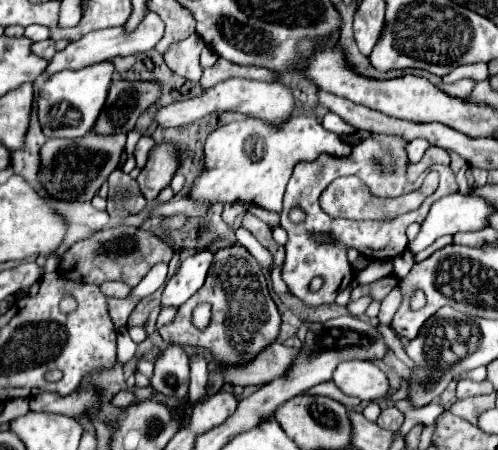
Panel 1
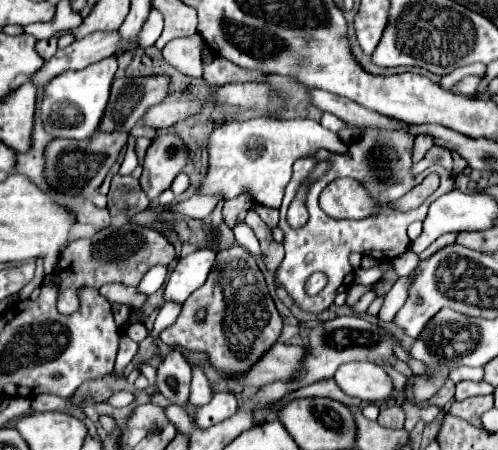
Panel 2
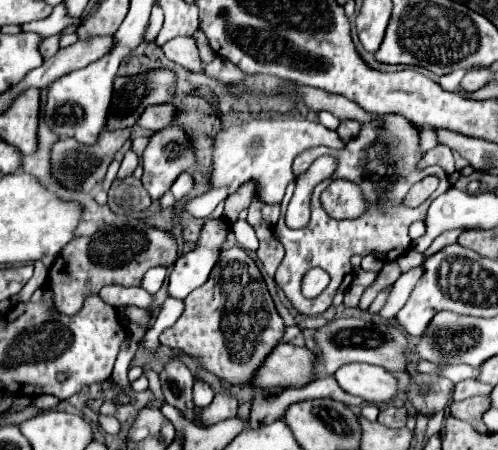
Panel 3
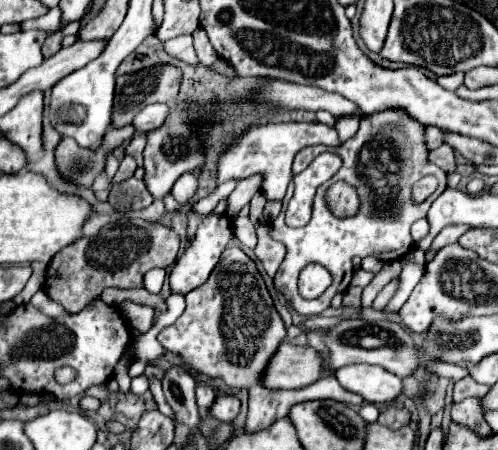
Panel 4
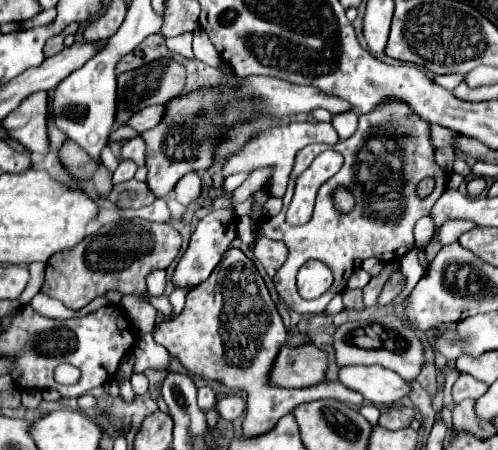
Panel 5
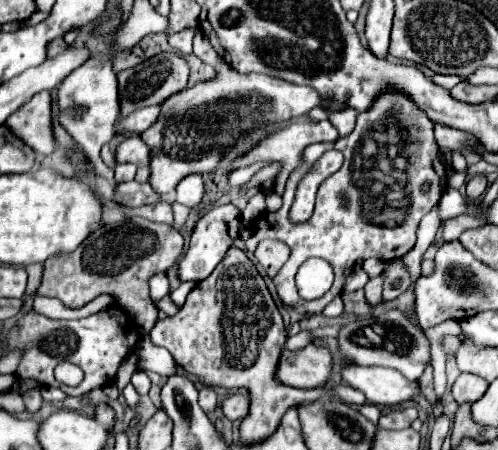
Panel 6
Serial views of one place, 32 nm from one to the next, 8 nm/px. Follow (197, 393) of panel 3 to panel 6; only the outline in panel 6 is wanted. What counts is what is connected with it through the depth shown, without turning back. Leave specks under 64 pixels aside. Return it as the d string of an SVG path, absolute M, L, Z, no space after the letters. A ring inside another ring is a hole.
M204 386L200 390L200 398L198 398L198 404L204 412L212 412L218 408L218 398L216 398L216 392L210 388L210 386Z

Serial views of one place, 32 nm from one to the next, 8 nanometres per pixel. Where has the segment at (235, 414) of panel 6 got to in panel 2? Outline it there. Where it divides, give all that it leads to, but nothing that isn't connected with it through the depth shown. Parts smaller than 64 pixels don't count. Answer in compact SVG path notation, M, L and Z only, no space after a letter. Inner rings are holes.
M216 392L212 400L206 406L200 406L194 410L194 426L200 430L206 430L226 418L230 418L238 408L238 402L234 394L230 392Z

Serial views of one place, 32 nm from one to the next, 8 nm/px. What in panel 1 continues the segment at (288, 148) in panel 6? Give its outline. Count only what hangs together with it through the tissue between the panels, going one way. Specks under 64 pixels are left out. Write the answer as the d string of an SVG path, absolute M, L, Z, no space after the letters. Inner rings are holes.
M294 116L284 128L274 130L262 120L238 120L218 126L204 142L204 170L188 188L188 198L198 204L244 202L270 212L282 212L282 196L298 162L314 162L320 154L350 156L352 146L338 134L328 132L312 116Z

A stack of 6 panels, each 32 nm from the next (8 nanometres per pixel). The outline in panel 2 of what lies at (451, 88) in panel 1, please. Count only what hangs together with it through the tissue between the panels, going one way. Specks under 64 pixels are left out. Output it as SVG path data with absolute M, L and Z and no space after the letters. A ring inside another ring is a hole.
M466 76L462 78L456 86L452 86L450 92L454 94L460 94L460 96L472 96L472 92L478 88L478 84L482 82L482 78L476 78L476 76Z

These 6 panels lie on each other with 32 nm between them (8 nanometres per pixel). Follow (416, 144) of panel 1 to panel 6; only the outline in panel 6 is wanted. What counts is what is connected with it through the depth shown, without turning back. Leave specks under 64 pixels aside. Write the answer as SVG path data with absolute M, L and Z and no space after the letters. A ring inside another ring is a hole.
M434 124L434 136L436 136L440 150L442 148L462 150L468 140L470 140L470 144L476 142L476 138L472 138L472 134L466 134L462 130L454 130L454 128L448 128L448 126L442 126L442 124Z

